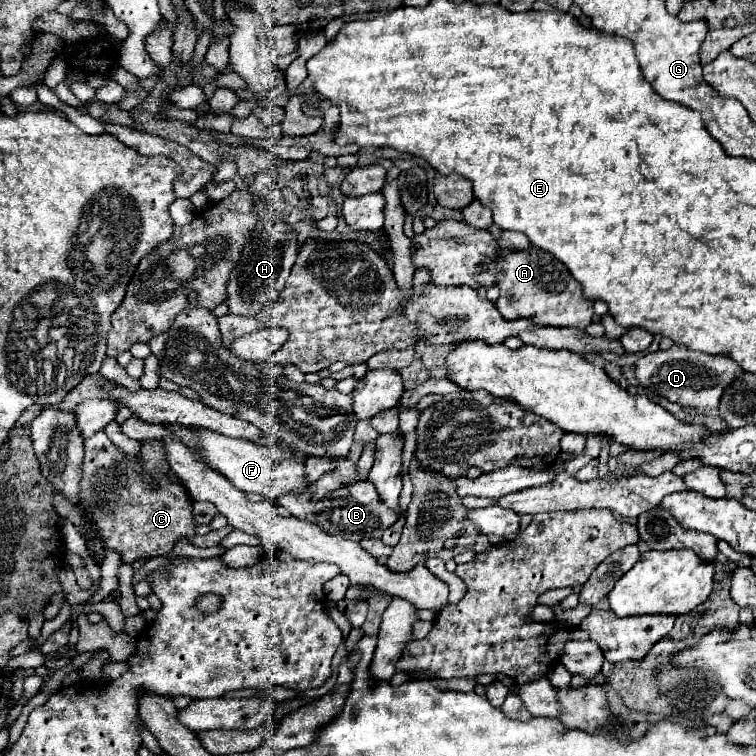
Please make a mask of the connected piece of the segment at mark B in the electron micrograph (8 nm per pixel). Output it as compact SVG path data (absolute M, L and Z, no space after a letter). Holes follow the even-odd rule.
M358 481L358 483L346 485L342 489L332 491L326 497L322 499L322 503L326 503L324 505L326 509L318 511L314 517L316 517L318 527L332 535L342 535L352 541L362 541L364 537L380 537L382 531L398 519L396 511L390 511L386 505L382 505L374 485L370 481ZM326 497L330 497L330 501Z

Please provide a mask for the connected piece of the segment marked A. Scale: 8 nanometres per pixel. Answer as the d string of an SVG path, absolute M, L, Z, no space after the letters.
M530 247L528 251L500 249L500 253L502 259L498 261L498 267L502 267L502 279L498 285L500 297L496 307L502 317L524 317L532 323L546 323L550 327L576 327L578 331L584 331L592 323L592 301L582 297L582 287L558 259L536 247Z

